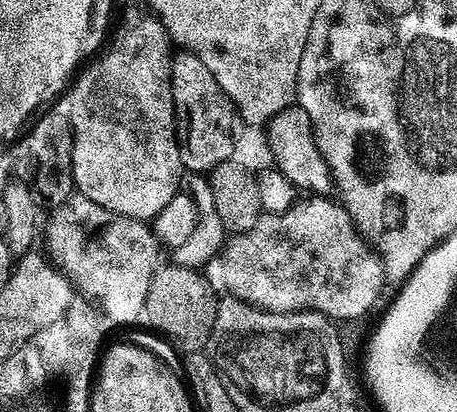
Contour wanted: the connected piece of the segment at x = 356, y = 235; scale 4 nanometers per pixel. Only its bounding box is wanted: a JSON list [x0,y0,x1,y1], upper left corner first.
[225,196,386,322]

